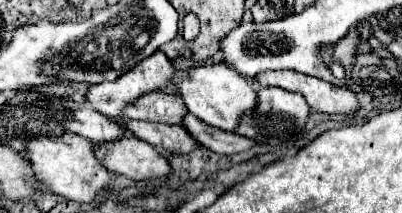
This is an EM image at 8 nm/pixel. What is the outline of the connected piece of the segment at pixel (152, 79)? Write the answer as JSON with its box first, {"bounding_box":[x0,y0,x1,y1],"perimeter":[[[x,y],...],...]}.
{"bounding_box":[85,51,173,117],"perimeter":[[[155,51],[151,57],[143,59],[143,63],[137,63],[131,71],[123,73],[121,77],[117,77],[115,81],[103,81],[103,83],[97,83],[97,85],[91,85],[89,91],[85,93],[85,99],[91,103],[91,107],[95,111],[99,111],[101,115],[105,117],[117,117],[121,115],[123,107],[127,103],[131,103],[133,99],[139,99],[141,95],[145,93],[151,93],[151,91],[157,91],[157,89],[165,89],[165,85],[169,83],[173,75],[173,65],[171,61],[161,53],[161,51]]]}

